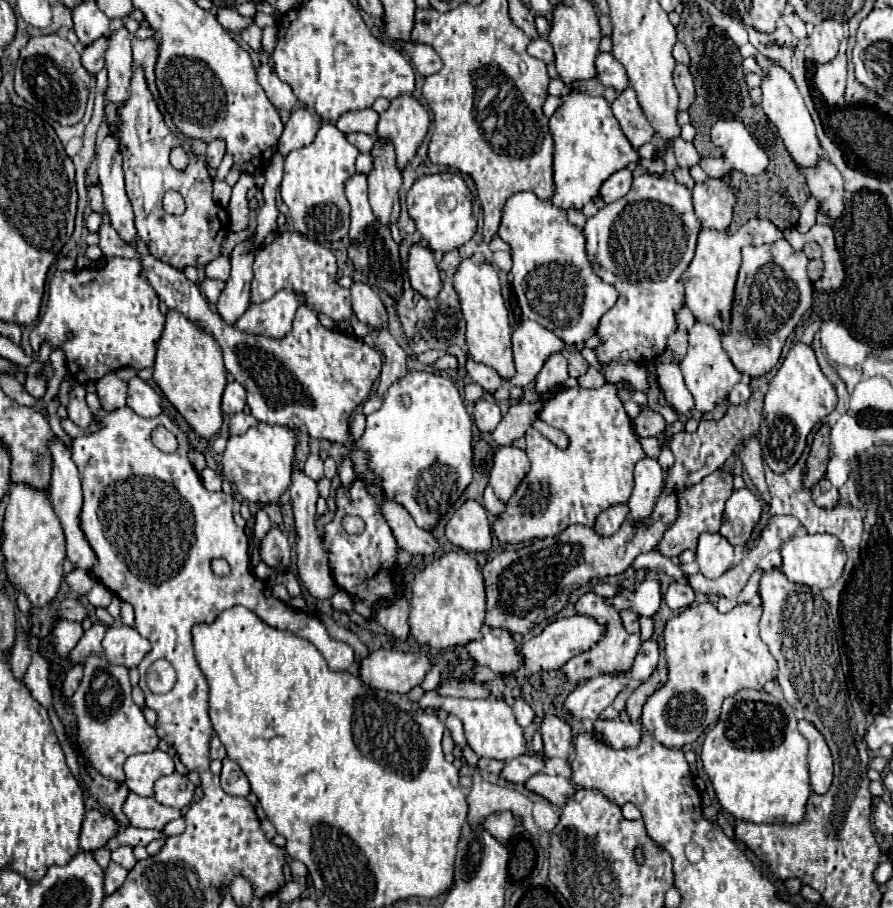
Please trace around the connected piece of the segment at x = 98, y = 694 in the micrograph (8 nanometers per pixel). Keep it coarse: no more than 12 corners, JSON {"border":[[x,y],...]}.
{"border":[[91,654],[69,704],[53,704],[81,756],[125,782],[159,736],[129,668]]}

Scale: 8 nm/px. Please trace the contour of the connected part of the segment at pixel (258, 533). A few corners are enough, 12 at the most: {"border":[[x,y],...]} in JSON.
{"border":[[265,510],[255,512],[253,536],[257,546],[269,532],[269,516]]}

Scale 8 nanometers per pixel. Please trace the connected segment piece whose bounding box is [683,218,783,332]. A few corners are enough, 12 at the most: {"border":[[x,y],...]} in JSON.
{"border":[[749,220],[735,234],[701,230],[685,270],[685,306],[727,332],[741,248],[783,232]]}

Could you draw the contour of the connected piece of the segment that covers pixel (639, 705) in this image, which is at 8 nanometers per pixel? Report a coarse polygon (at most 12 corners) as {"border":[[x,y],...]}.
{"border":[[655,672],[627,700],[631,722],[641,718],[643,704],[661,686]]}

